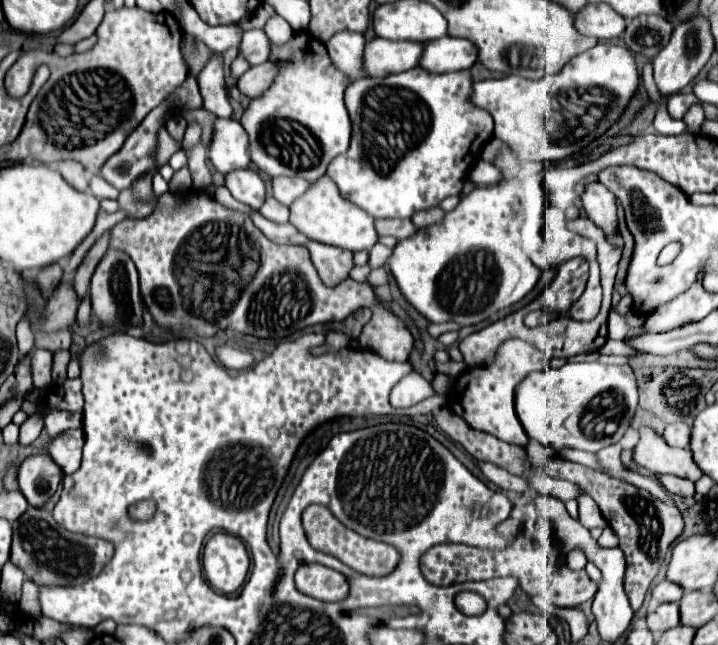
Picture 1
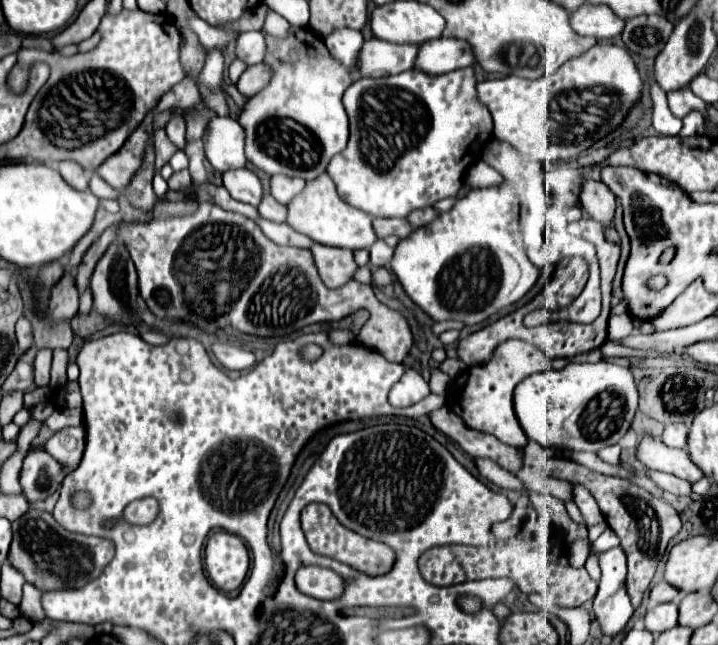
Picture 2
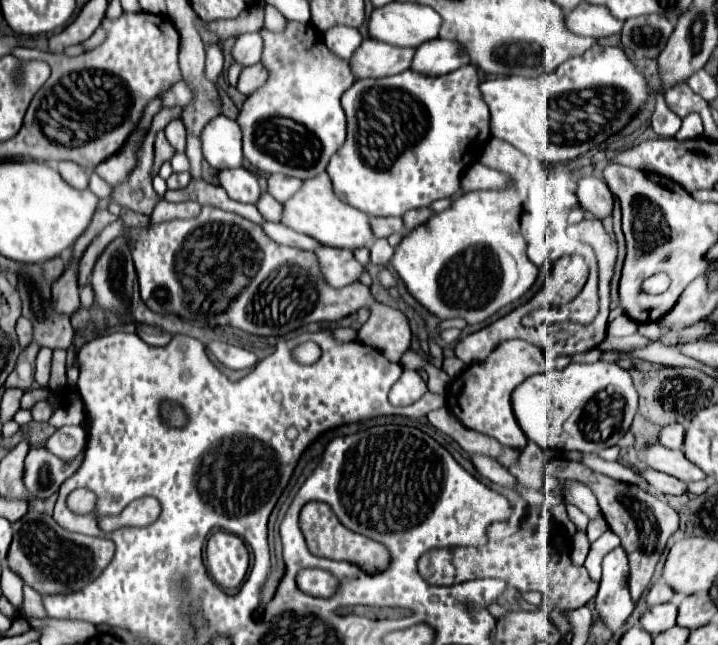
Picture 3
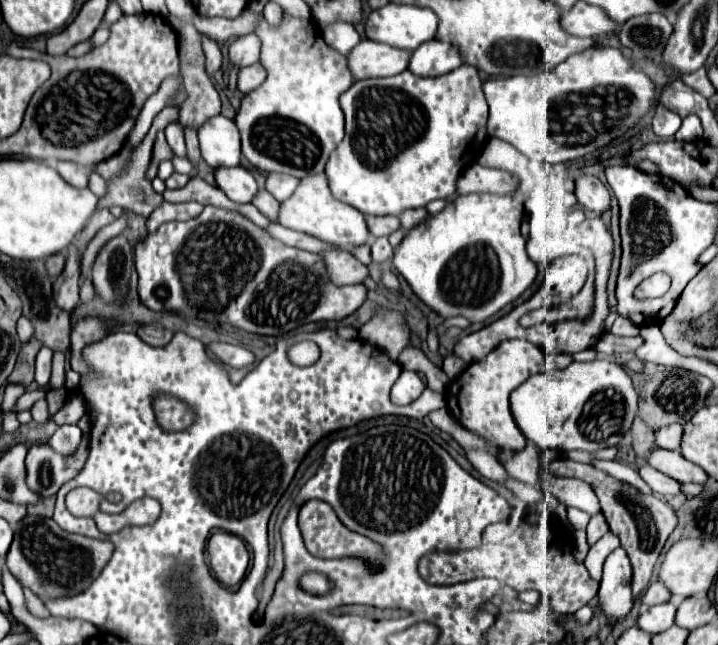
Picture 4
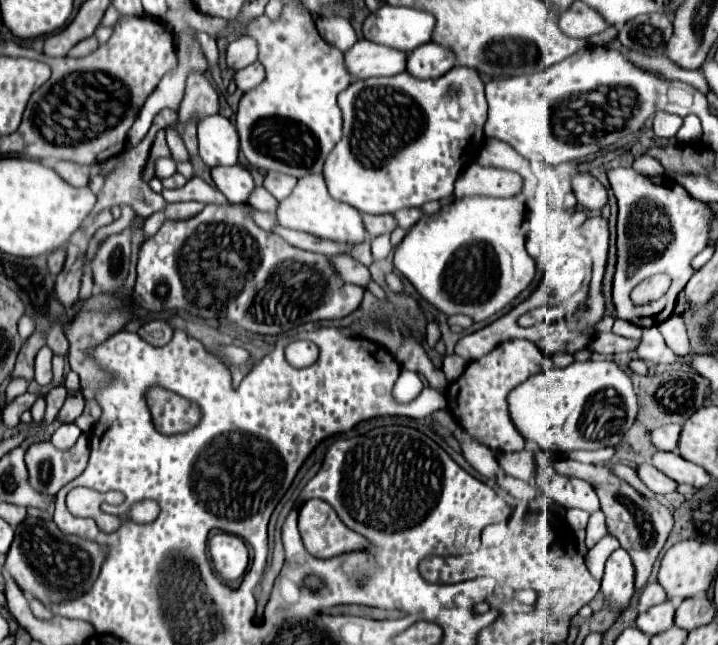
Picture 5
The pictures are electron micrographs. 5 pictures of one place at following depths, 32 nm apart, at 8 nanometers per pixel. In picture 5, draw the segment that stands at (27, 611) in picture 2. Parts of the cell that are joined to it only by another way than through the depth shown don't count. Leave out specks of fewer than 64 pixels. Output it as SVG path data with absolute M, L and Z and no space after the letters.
M28 596L28 604L30 604L30 610L32 610L32 614L34 614L36 618L40 618L40 620L52 618L52 612L50 612L44 604L40 604L40 600L36 600L34 596Z

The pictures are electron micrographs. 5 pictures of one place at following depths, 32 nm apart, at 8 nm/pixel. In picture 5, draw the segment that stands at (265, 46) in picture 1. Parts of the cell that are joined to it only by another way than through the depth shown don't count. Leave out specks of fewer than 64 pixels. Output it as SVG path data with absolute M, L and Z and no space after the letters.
M240 36L234 42L230 42L226 52L226 62L230 68L240 70L258 60L258 44L252 36Z

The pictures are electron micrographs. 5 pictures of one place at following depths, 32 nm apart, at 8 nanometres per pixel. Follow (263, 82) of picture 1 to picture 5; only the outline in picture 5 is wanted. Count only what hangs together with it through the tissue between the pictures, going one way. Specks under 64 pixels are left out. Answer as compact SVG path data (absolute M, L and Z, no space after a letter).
M256 62L256 64L250 64L250 66L242 68L242 70L238 70L234 78L236 78L238 88L242 92L248 92L248 90L256 88L266 78L266 72L264 72L264 66L260 62Z

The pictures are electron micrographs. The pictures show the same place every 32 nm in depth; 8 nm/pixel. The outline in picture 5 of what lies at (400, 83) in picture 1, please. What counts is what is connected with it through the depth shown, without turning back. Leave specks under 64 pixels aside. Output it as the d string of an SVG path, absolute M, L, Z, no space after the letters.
M456 66L448 74L444 74L440 78L434 78L434 80L432 78L428 78L428 80L414 78L408 72L402 72L402 74L396 74L396 76L390 76L390 78L356 80L344 92L340 92L338 104L340 104L340 110L342 110L342 116L344 116L344 136L342 136L340 144L336 144L332 154L328 154L328 160L324 164L324 178L326 178L330 194L336 200L346 202L350 206L356 206L358 212L362 212L362 214L392 214L392 212L398 212L402 208L420 208L430 200L452 198L456 178L460 176L464 166L470 162L470 156L478 156L484 142L486 142L484 124L486 124L488 106L486 106L486 98L484 98L484 82L480 80L480 76L478 76L478 72L474 68Z

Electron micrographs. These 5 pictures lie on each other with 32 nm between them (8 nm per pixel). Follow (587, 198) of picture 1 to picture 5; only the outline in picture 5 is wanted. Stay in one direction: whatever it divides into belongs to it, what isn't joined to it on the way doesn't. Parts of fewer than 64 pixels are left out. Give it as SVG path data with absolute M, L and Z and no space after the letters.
M584 172L574 174L572 188L574 188L574 194L578 198L578 204L590 212L594 212L594 210L600 212L608 204L606 188L592 174L584 174Z

